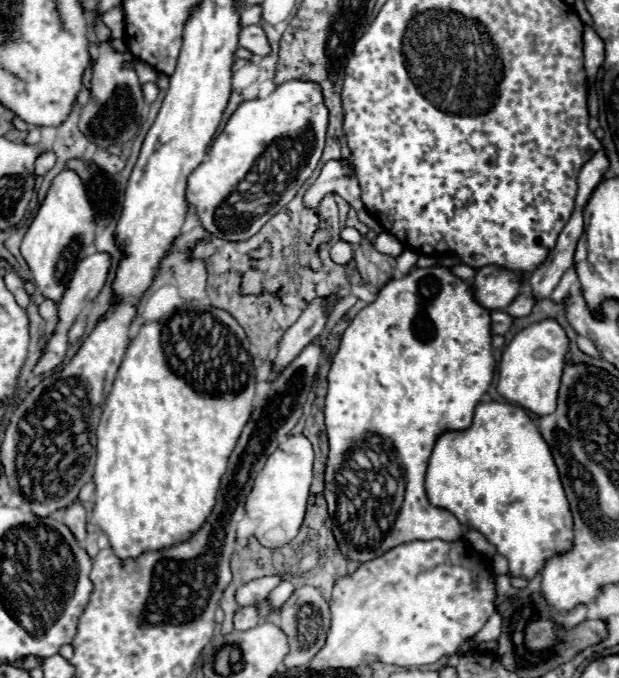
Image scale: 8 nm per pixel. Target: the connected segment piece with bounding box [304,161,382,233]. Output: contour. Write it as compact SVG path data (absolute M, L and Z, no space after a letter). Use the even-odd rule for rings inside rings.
M328 161L324 165L324 169L320 171L318 179L306 189L306 193L304 193L304 207L316 209L326 193L342 195L356 209L356 213L358 213L362 223L366 223L376 233L382 233L380 223L366 211L364 203L360 201L360 187L358 187L358 181L356 181L356 177L352 173L352 165L350 163Z

